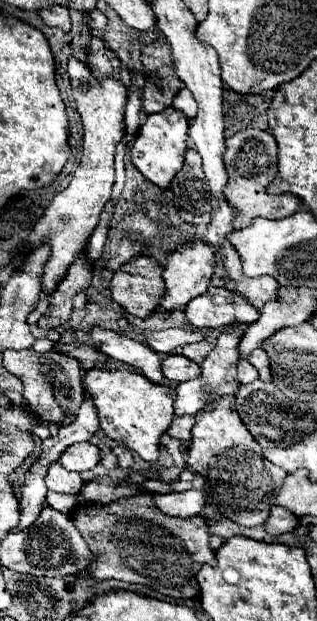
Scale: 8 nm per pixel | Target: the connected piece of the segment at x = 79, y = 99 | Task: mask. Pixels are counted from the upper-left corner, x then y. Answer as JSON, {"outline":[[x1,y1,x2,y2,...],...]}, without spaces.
{"outline":[[75,56,69,58,67,74,73,86,77,112,81,114,83,120,83,156,69,186,51,200,43,218,37,222,35,230,31,232,23,248,27,250,43,242,51,244,51,258,45,264,45,274,43,274,43,290,55,290,57,282,65,276,69,264,77,258,77,254,83,250,83,244,87,244,89,236,93,234,99,222,99,214,105,202,111,198,111,188,115,180,113,156,117,144,125,134,125,104,127,104,125,84,109,76,101,78,93,76,93,68,87,62,79,62]]}

